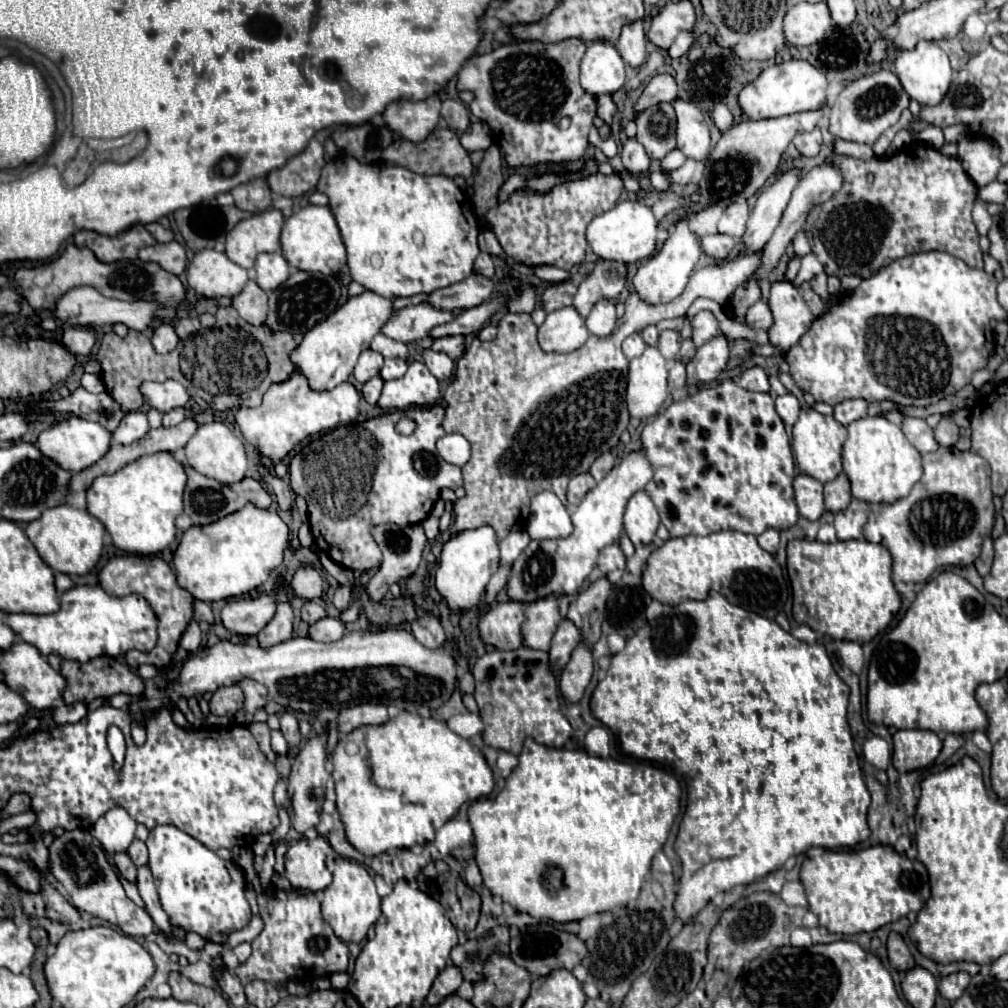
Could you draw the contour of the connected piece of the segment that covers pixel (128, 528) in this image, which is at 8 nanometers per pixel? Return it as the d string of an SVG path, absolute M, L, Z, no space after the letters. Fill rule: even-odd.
M172 452L140 456L114 474L104 474L88 488L88 512L104 522L114 546L134 554L156 554L168 548L176 538L174 520L184 512L182 494L186 488L186 468Z

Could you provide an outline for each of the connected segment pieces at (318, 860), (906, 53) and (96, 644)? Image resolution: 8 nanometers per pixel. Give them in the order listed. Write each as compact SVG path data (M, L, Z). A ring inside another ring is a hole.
M298 840L286 852L284 876L294 888L326 890L332 882L332 874L326 868L326 854L318 848L316 840Z
M920 40L914 50L900 50L894 58L894 74L904 86L906 94L920 102L922 106L936 106L948 92L952 82L952 68L946 52L932 40Z
M76 586L60 596L60 610L46 616L36 614L8 614L8 626L34 644L44 656L60 654L78 662L88 662L96 656L124 656L128 650L150 652L158 642L158 618L150 604L140 594L112 596L96 586Z

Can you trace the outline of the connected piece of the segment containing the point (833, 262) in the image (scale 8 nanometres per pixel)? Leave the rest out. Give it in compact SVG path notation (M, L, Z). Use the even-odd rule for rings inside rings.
M912 142L908 148L896 152L896 156L890 158L874 156L870 162L864 162L832 154L826 158L826 162L840 164L844 170L844 186L828 202L812 208L806 222L806 236L812 244L812 252L818 256L828 276L842 278L854 274L860 278L870 278L874 272L898 258L930 250L956 256L972 268L984 268L982 252L978 246L978 232L972 222L976 186L972 186L972 180L968 174L964 174L958 158L946 158L930 146L916 146L916 142ZM866 174L874 174L874 182L868 182Z

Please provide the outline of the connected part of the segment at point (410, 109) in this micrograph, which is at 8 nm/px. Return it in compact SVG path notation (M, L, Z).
M432 94L426 100L420 100L416 104L412 102L392 102L382 118L384 122L400 132L410 142L422 142L426 136L436 128L440 120L440 96Z

